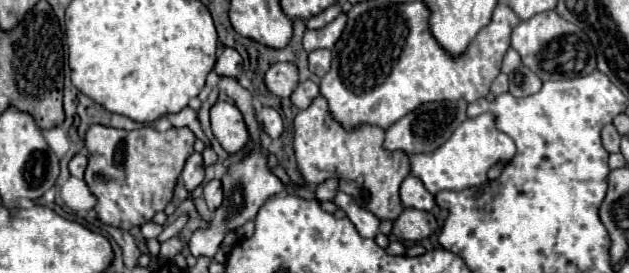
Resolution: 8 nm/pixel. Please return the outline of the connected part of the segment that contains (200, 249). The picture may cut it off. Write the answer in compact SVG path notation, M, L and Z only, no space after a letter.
M255 151L249 157L245 157L239 165L231 165L231 169L227 171L227 175L221 181L223 181L223 193L225 193L223 205L213 213L207 227L197 229L193 233L193 237L189 241L189 251L193 257L213 257L227 233L237 231L247 221L253 221L255 215L259 213L259 207L263 207L263 203L267 203L267 199L283 193L281 181L265 165L265 151Z

